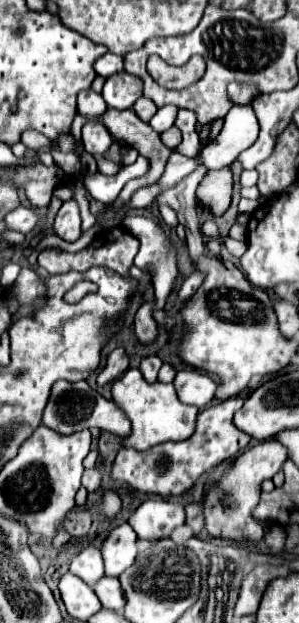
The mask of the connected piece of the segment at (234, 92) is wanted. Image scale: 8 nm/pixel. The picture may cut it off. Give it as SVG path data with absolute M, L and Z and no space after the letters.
M229 83L227 93L233 105L247 105L259 95L257 83Z

